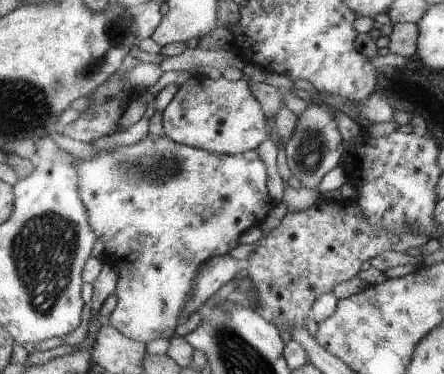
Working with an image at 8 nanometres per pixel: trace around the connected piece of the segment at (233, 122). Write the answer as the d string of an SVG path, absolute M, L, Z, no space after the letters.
M196 72L180 86L180 91L164 110L166 135L182 145L224 155L258 149L268 137L268 123L262 103L250 89L250 84L244 78L240 81L223 76L210 79Z

